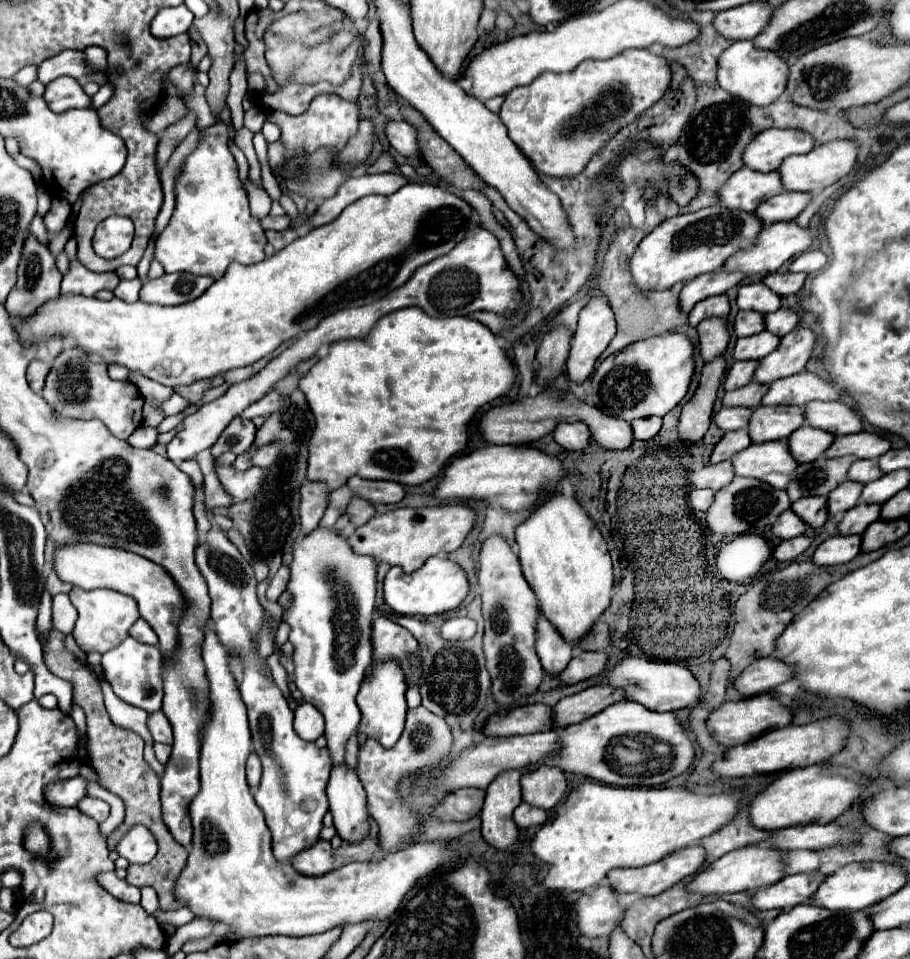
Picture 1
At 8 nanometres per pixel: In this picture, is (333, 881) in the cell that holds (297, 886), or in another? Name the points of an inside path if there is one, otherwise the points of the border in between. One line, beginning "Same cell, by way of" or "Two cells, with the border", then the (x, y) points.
Same cell, by way of (300, 890)

